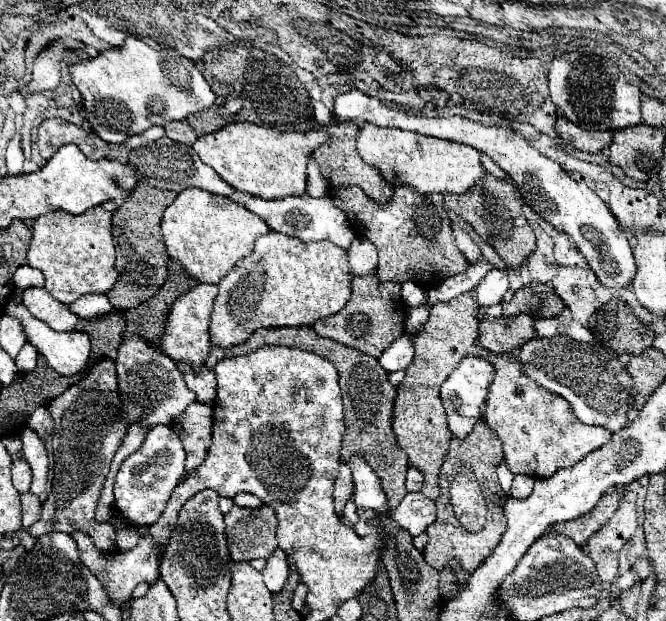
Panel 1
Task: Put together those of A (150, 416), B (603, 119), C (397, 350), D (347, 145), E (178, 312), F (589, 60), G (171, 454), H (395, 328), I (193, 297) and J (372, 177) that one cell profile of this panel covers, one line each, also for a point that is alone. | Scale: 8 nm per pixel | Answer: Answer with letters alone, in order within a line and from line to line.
A
B F
C
D J
E I
G
H

